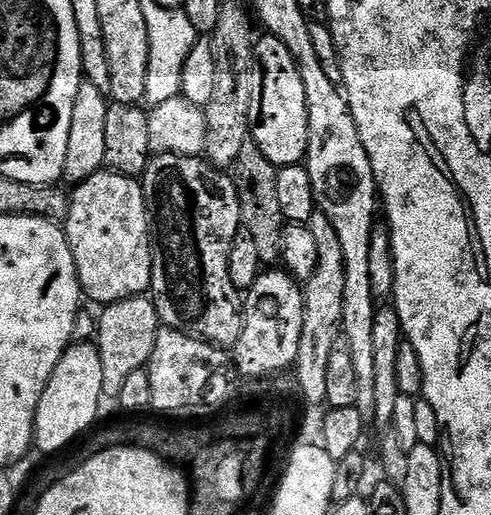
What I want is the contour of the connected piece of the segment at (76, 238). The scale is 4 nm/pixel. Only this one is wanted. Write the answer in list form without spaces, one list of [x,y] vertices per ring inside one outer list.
[[[107,169],[94,177],[75,184],[68,200],[68,217],[62,223],[64,235],[74,257],[81,292],[99,305],[117,303],[135,295],[143,295],[152,285],[152,249],[154,240],[150,234],[148,206],[139,178],[119,175]]]

